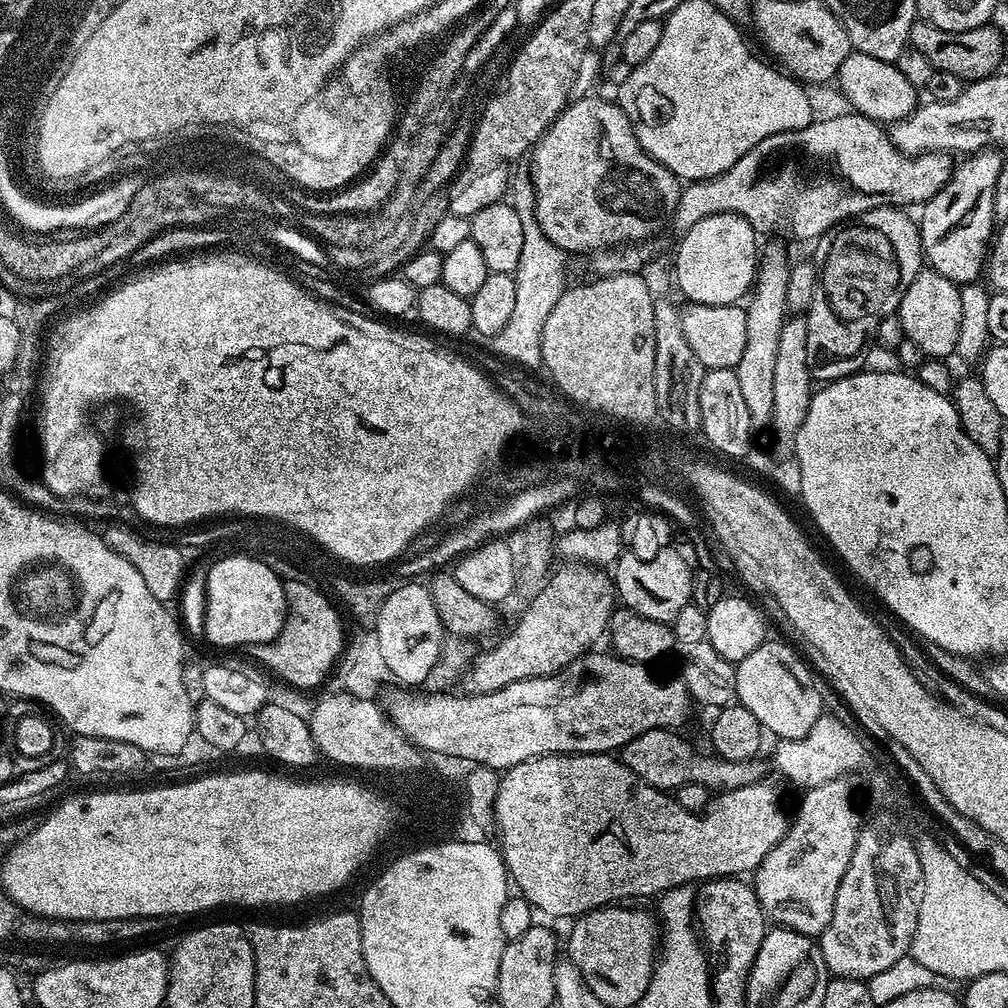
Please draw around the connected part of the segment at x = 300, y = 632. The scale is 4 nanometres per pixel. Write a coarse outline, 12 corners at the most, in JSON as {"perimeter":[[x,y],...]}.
{"perimeter":[[284,580],[282,630],[252,656],[292,688],[325,683],[346,628],[328,596]]}

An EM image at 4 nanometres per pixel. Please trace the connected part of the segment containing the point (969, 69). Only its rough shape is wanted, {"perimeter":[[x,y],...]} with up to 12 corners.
{"perimeter":[[917,19],[911,48],[971,82],[1004,60],[995,26],[947,32]]}

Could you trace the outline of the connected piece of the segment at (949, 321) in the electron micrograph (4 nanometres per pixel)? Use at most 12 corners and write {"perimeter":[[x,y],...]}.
{"perimeter":[[919,272],[898,309],[925,358],[955,353],[962,321],[957,284]]}

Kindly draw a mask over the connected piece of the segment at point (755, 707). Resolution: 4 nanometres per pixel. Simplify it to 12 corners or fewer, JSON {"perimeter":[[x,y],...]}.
{"perimeter":[[772,638],[736,664],[736,700],[780,740],[826,712],[807,662]]}

